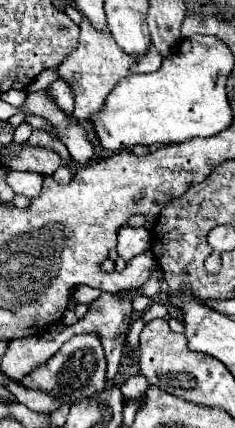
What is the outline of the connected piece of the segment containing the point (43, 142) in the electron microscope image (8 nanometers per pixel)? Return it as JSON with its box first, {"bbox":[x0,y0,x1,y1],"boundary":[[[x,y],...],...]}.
{"bbox":[25,131,69,161],"boundary":[[[33,131],[33,135],[29,137],[29,141],[25,145],[35,145],[35,147],[43,147],[43,149],[51,149],[55,151],[59,157],[63,157],[63,161],[69,161],[69,153],[67,153],[67,147],[59,141],[59,139],[53,139],[49,133],[45,131]]]}

